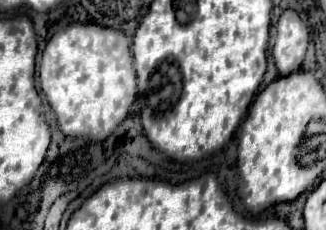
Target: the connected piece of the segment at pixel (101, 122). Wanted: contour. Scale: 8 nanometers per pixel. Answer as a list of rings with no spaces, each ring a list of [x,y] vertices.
[[[73,23],[57,31],[43,51],[39,77],[65,137],[89,137],[95,143],[103,143],[129,115],[137,97],[129,39],[123,33],[115,33],[115,29],[103,29],[95,23]]]

